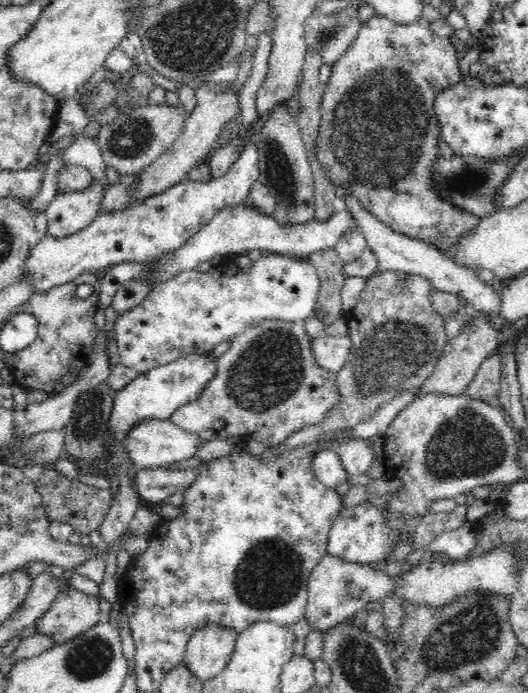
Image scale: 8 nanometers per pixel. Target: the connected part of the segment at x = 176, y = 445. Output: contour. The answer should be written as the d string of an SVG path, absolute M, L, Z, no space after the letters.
M151 418L138 421L135 425L128 432L124 447L132 462L139 468L166 467L170 463L189 459L202 447L198 435L184 431L170 420Z

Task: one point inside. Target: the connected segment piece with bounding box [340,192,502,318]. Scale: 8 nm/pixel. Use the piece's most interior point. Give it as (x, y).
(397, 252)

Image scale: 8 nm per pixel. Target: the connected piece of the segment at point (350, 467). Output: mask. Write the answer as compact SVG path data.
M354 438L352 441L339 444L334 450L349 476L364 474L375 458L371 450L371 440L366 439Z

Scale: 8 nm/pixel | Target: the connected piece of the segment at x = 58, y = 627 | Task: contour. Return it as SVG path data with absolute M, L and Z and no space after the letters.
M66 587L36 621L36 633L51 636L56 645L64 644L98 624L100 603L96 596Z

